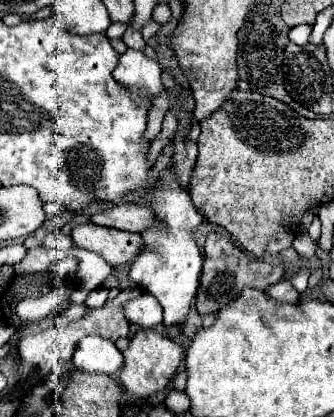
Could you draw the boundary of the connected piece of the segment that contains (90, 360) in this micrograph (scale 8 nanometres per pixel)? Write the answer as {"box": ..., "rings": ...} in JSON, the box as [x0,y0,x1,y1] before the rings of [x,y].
{"box":[75,336,123,374],"rings":[[[87,336],[79,342],[75,356],[75,368],[81,372],[97,372],[97,374],[115,374],[123,368],[123,354],[115,348],[111,340],[99,336]]]}

